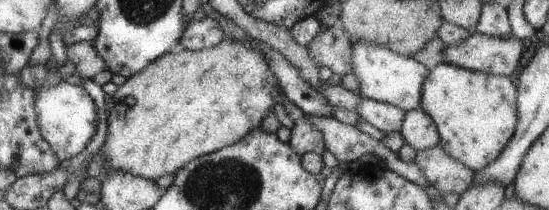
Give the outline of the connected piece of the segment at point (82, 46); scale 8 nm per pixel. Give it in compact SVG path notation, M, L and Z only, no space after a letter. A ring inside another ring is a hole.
M80 41L66 45L68 60L74 62L77 73L83 78L93 78L104 70L106 63L98 56L93 41Z

